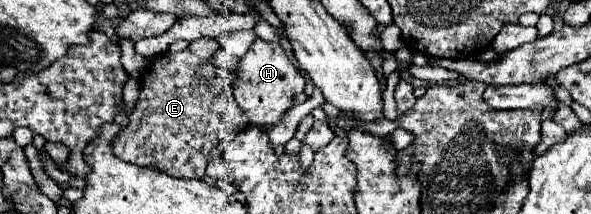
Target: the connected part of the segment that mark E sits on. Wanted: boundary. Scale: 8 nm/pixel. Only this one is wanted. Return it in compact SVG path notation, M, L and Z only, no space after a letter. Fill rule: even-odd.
M205 37L181 53L165 51L153 59L153 65L141 79L139 101L129 115L129 125L113 143L113 153L119 159L159 169L171 177L201 179L205 177L205 157L211 149L221 141L233 141L237 133L249 125L227 81L219 77L205 81L199 77L197 69L209 59L209 48L213 52L219 44L214 38ZM209 117L213 117L213 121L209 121Z

